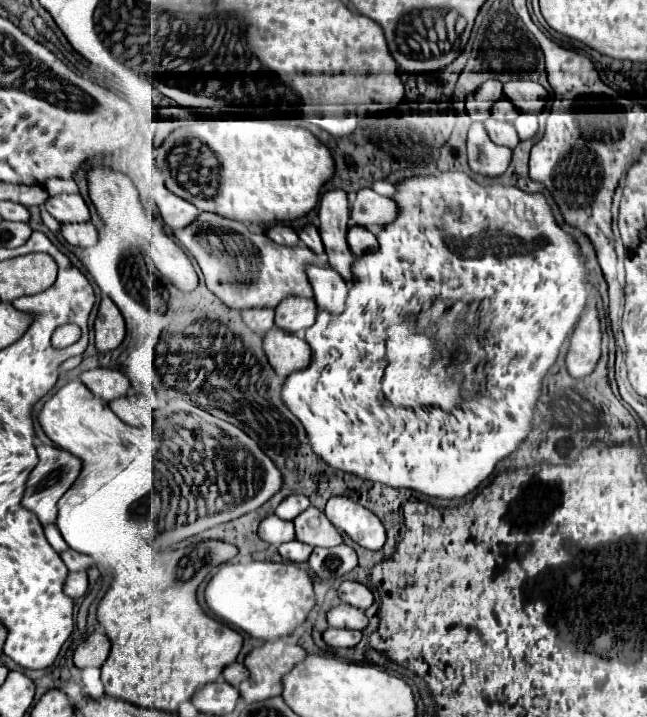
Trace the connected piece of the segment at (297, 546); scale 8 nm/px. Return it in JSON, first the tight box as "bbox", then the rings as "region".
{"bbox":[278,540,312,564],"region":[[[292,540],[292,542],[282,544],[282,546],[278,548],[278,552],[280,552],[280,556],[282,556],[284,560],[302,564],[302,562],[308,560],[308,556],[310,556],[310,552],[312,552],[312,546],[302,544],[302,542],[298,542],[298,540]]]}

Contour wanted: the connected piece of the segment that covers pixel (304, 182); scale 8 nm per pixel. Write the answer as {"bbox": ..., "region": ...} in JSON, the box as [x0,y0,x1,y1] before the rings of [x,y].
{"bbox":[202,119,334,224],"region":[[[244,119],[230,120],[230,122],[216,122],[212,128],[208,128],[210,136],[202,136],[202,142],[210,146],[210,150],[216,154],[220,162],[220,184],[218,194],[212,200],[214,212],[238,220],[244,224],[274,224],[274,222],[290,222],[296,218],[306,216],[320,198],[320,188],[334,176],[334,158],[330,150],[308,130],[294,128],[290,134],[286,132],[286,124],[282,130],[282,136],[272,134],[270,119]]]}

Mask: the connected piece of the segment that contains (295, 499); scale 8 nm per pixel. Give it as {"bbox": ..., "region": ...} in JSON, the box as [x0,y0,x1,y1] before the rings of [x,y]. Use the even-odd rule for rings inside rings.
{"bbox":[276,496,310,520],"region":[[[288,496],[280,502],[276,508],[276,516],[282,520],[294,520],[298,514],[302,514],[310,506],[310,500],[306,496]]]}

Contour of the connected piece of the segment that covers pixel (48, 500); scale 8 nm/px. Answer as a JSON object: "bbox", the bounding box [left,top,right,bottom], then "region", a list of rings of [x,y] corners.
{"bbox":[22,446,82,524],"region":[[[38,446],[38,456],[40,456],[40,462],[28,476],[26,492],[24,492],[24,498],[22,498],[22,506],[32,510],[42,524],[52,524],[52,522],[56,522],[56,516],[58,516],[56,502],[62,498],[62,494],[78,478],[80,470],[82,470],[82,460],[76,458],[70,452],[54,448],[54,446]]]}

